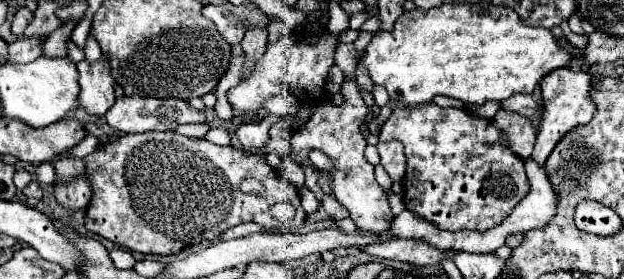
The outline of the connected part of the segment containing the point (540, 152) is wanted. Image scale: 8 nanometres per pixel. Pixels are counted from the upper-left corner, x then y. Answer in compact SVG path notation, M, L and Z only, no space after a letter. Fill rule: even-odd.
M559 68L559 72L551 72L551 76L545 76L541 80L541 92L543 92L543 100L545 100L545 112L543 112L543 120L539 126L539 134L537 134L537 144L535 150L531 154L531 158L535 158L539 164L545 164L547 156L553 152L555 144L573 128L589 124L597 112L595 102L591 100L591 84L593 84L595 76L585 70L585 68Z

